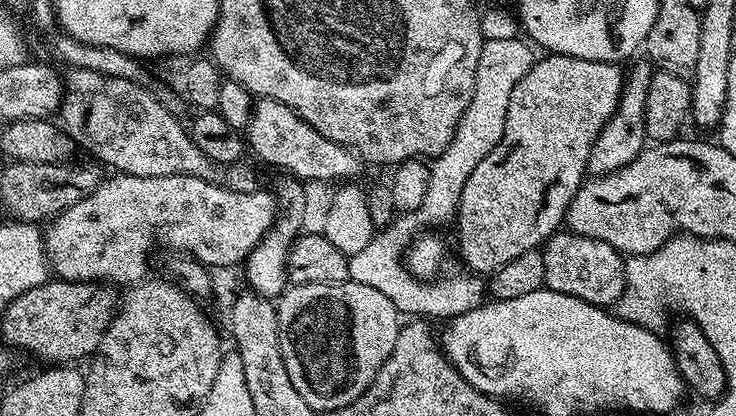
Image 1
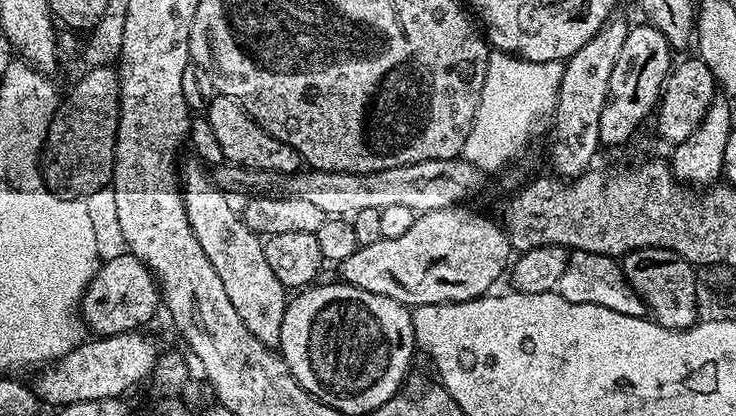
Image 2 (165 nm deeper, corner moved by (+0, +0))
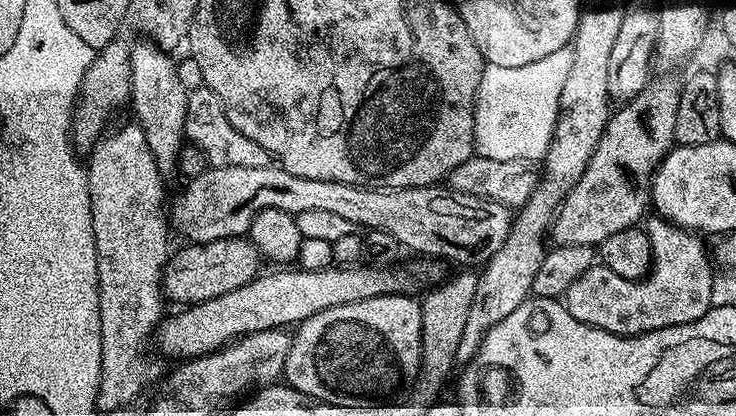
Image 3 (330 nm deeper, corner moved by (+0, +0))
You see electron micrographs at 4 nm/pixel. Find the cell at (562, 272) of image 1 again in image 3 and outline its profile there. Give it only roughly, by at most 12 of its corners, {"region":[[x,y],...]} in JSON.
{"region":[[665,227],[642,280],[593,264],[562,303],[619,336],[682,326],[711,304],[697,233]]}

